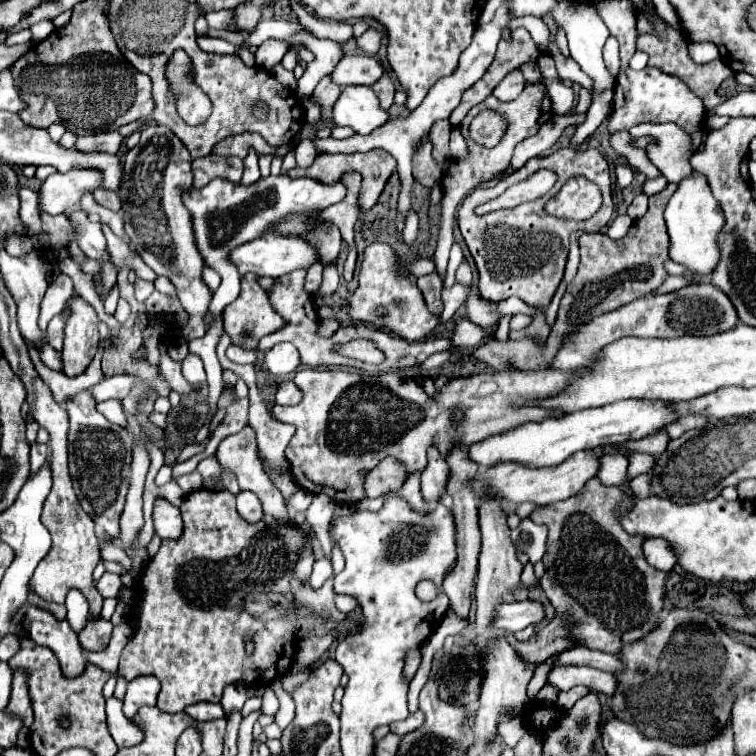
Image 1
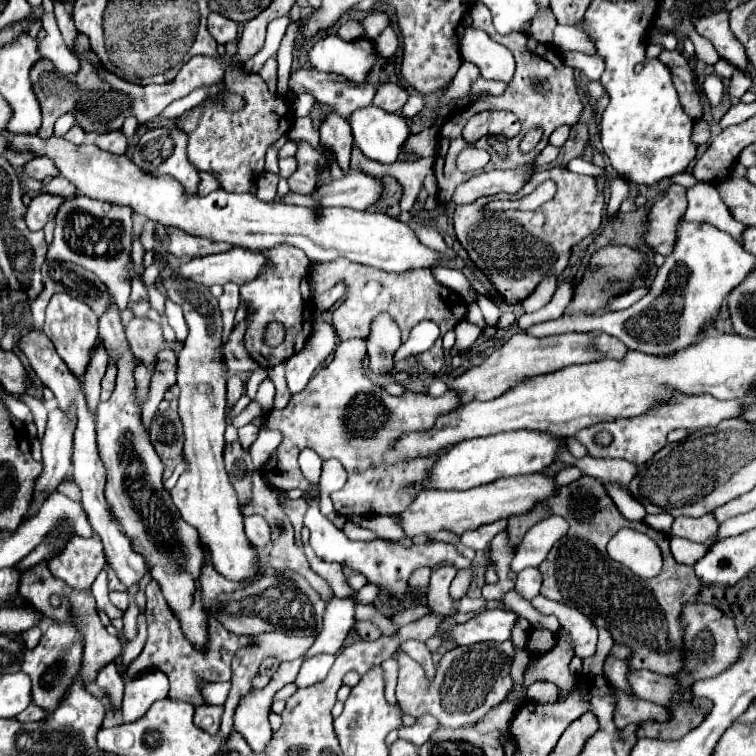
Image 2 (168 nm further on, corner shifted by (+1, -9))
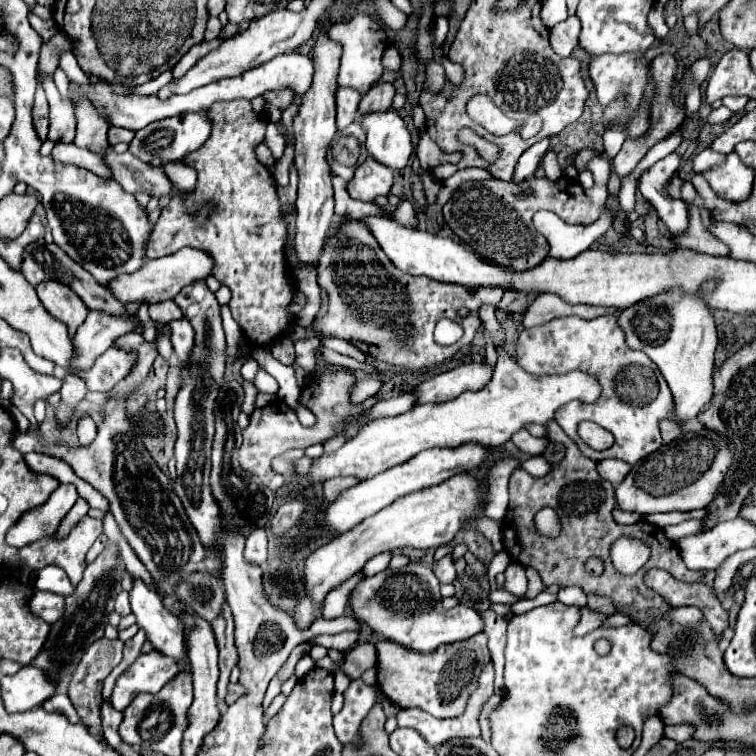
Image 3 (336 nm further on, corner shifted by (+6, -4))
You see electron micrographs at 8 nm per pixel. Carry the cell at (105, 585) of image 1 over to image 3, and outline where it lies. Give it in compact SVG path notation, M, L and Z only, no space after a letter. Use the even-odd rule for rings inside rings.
M121 592L115 600L115 612L119 612L121 616L131 614L131 606L129 606L129 592Z

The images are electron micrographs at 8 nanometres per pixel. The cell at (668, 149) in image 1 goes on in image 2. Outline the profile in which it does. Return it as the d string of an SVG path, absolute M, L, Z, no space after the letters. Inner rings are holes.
M696 183L686 191L686 195L688 195L688 209L684 219L712 223L718 229L730 233L740 243L740 235L746 227L730 215L728 207L722 203L722 197L714 185Z

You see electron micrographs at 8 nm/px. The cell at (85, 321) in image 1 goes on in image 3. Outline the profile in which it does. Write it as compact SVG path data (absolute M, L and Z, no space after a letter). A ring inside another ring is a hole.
M55 280L39 282L35 290L47 312L63 320L69 326L69 334L75 336L79 324L87 316L87 306L83 306L83 300L69 286L63 286L63 282L55 282Z

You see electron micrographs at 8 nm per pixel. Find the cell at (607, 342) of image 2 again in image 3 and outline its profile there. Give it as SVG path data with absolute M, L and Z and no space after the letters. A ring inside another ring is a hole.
M569 316L569 318L555 318L543 326L525 328L517 340L515 362L535 376L551 376L551 374L567 374L571 370L583 370L599 378L601 386L599 402L591 406L583 406L583 402L567 402L567 406L561 406L559 414L555 414L557 424L565 430L565 434L573 442L577 442L583 456L591 458L593 462L601 462L605 458L617 458L633 466L641 458L661 448L663 442L659 434L659 420L675 418L673 396L665 378L661 376L659 368L647 354L627 346L625 334L617 324L617 316L599 316L593 320ZM579 420L591 420L609 430L615 436L613 446L603 452L587 448L587 444L577 436Z

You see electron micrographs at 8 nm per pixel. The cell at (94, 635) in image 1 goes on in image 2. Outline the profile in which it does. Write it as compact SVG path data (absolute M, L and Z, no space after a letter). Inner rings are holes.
M108 663L100 669L100 675L96 677L96 683L104 691L104 695L112 701L112 705L120 709L122 693L124 693L124 681L118 675L118 669L116 669L114 663Z

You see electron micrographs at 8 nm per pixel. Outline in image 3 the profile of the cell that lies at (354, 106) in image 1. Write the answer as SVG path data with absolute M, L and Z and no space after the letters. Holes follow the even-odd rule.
M395 110L365 114L361 116L361 126L367 132L367 150L377 162L393 170L407 168L413 142L403 118Z

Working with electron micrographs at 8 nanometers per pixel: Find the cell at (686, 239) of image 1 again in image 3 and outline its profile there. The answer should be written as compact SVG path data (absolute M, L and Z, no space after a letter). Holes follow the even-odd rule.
M671 292L623 310L617 320L627 334L627 344L635 350L643 350L659 366L673 394L675 420L685 428L685 424L697 418L713 398L715 348L719 342L713 312L699 294L685 296Z

